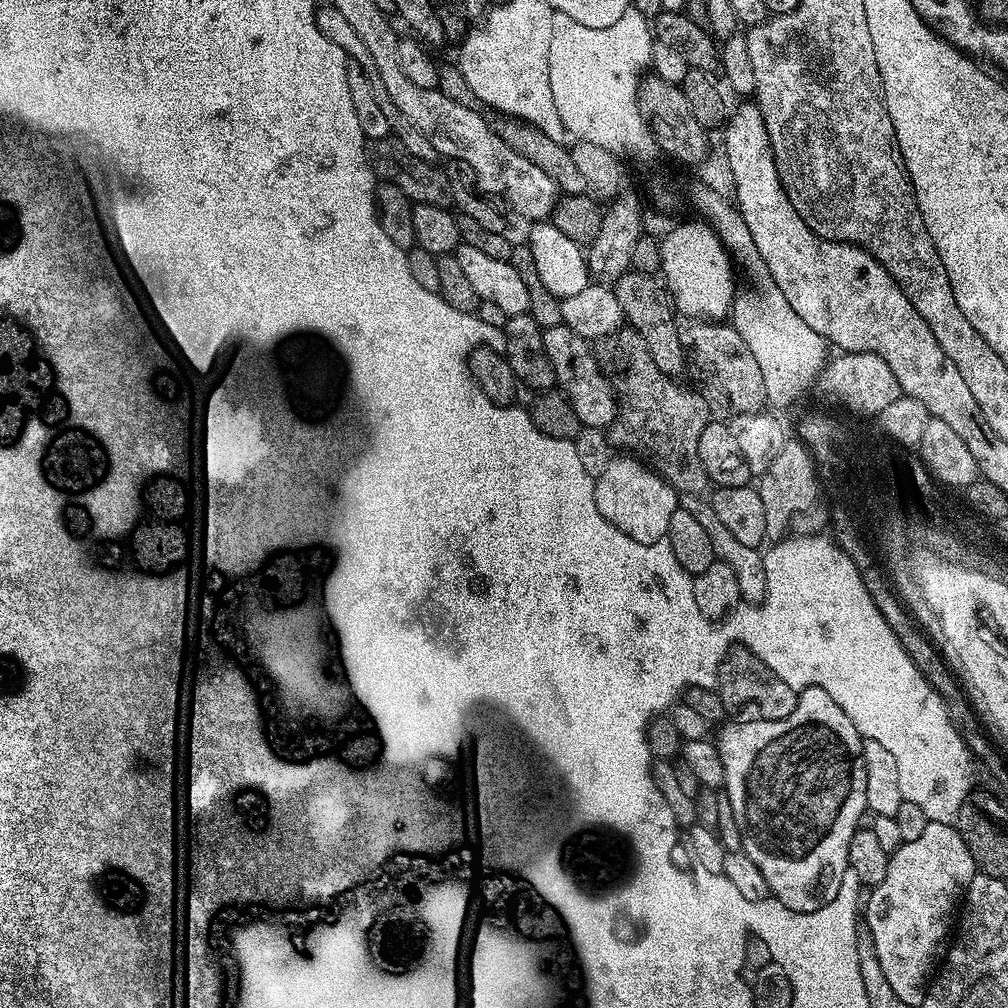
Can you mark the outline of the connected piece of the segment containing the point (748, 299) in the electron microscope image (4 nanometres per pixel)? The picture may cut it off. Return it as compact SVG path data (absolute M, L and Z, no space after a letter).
M711 183L699 186L695 191L696 201L699 201L700 207L704 208L708 216L716 220L714 227L718 227L724 240L728 240L730 250L740 256L746 269L744 280L752 284L750 290L742 291L736 316L730 320L730 323L761 367L763 385L766 387L766 402L771 407L786 408L794 403L796 396L811 383L812 385L815 383L819 372L827 363L828 347L822 338L818 338L817 334L810 330L809 326L792 315L788 304L784 303L785 294L777 292L772 287L770 277L766 276L766 262L762 262L762 254L758 254L757 247L750 238L750 232L746 230L746 223L741 223L740 216L733 211L727 201L727 195L716 188L719 187Z

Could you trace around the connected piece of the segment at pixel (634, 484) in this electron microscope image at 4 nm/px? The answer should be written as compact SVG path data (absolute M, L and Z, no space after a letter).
M612 459L610 466L595 477L598 510L606 522L634 538L634 542L659 544L667 537L670 516L678 507L678 493L660 473L652 471L639 459L624 459L628 460Z

